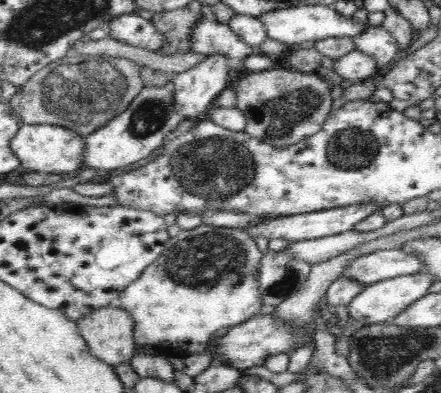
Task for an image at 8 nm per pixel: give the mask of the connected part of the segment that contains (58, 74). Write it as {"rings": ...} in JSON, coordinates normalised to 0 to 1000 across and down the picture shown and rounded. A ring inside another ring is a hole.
{"rings":[[[195,142],[177,150],[152,145],[116,158],[109,168],[75,188],[43,232],[50,237],[41,277],[48,303],[66,318],[122,318],[156,326],[186,346],[236,321],[249,303],[295,270],[295,262],[327,224],[322,214],[320,165],[274,142]]]}

